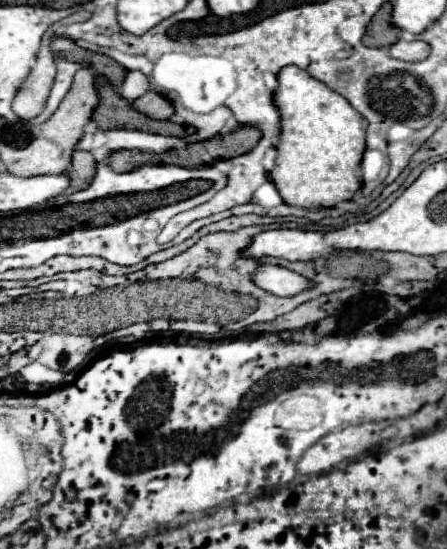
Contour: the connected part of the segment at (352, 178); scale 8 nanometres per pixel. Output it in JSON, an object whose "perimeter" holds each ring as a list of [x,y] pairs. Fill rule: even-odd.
{"perimeter":[[[283,67],[277,75],[277,81],[279,91],[275,93],[275,103],[281,111],[281,139],[277,145],[275,167],[269,175],[279,195],[287,205],[303,209],[335,207],[341,201],[353,199],[353,195],[363,187],[361,159],[365,151],[365,117],[357,109],[353,109],[353,105],[345,97],[331,91],[327,85],[313,79],[307,71],[301,71],[299,67]]]}

